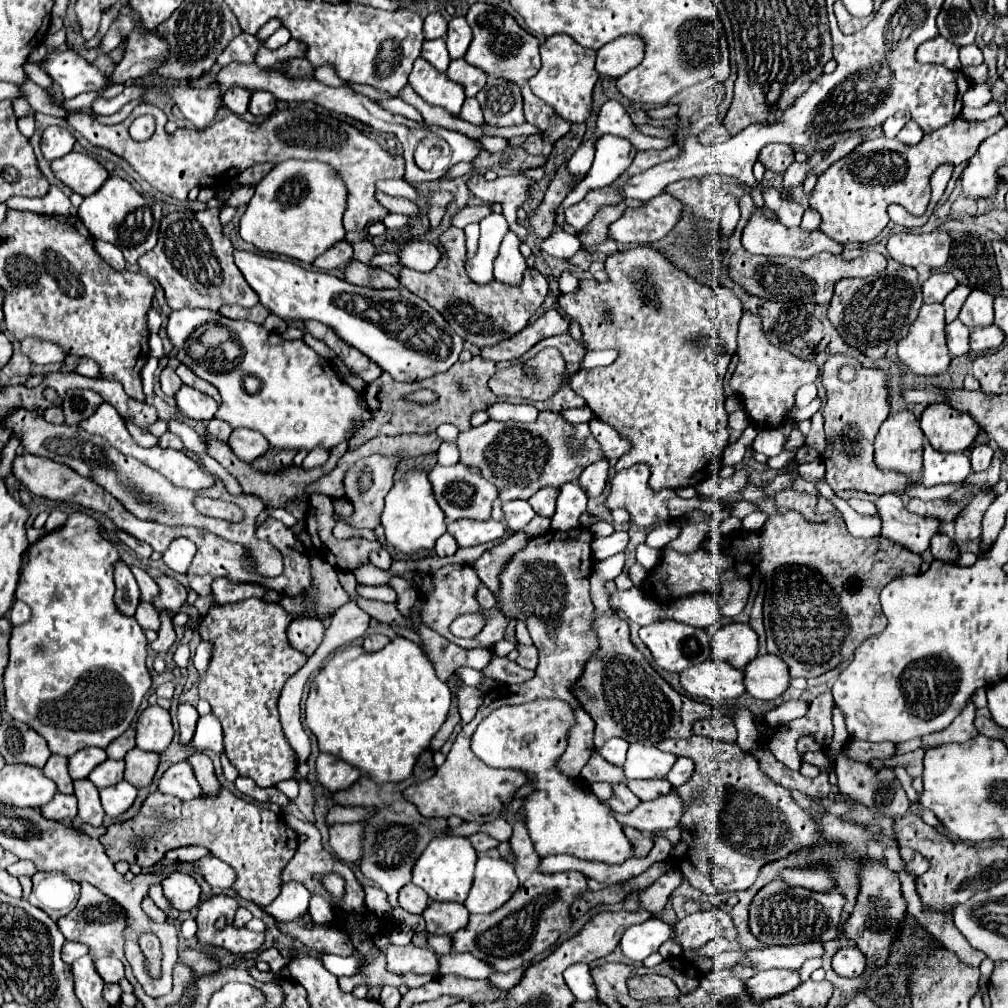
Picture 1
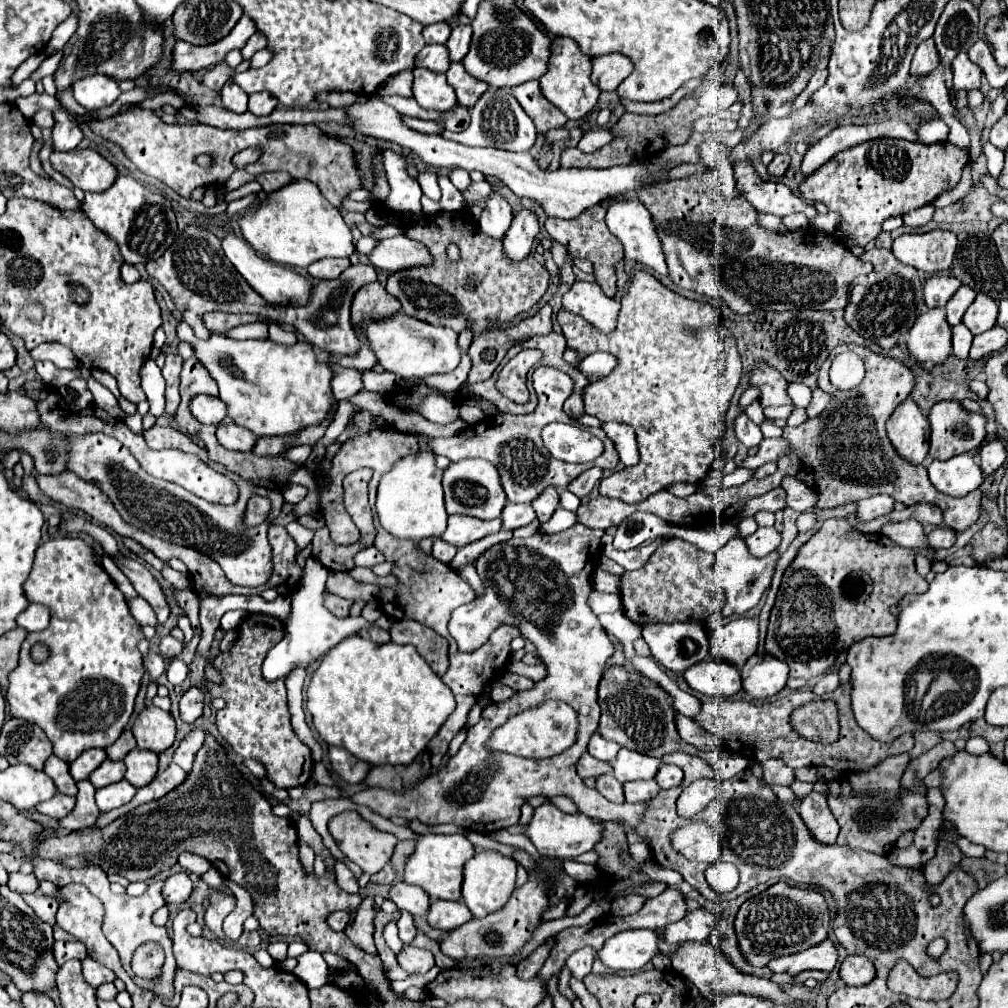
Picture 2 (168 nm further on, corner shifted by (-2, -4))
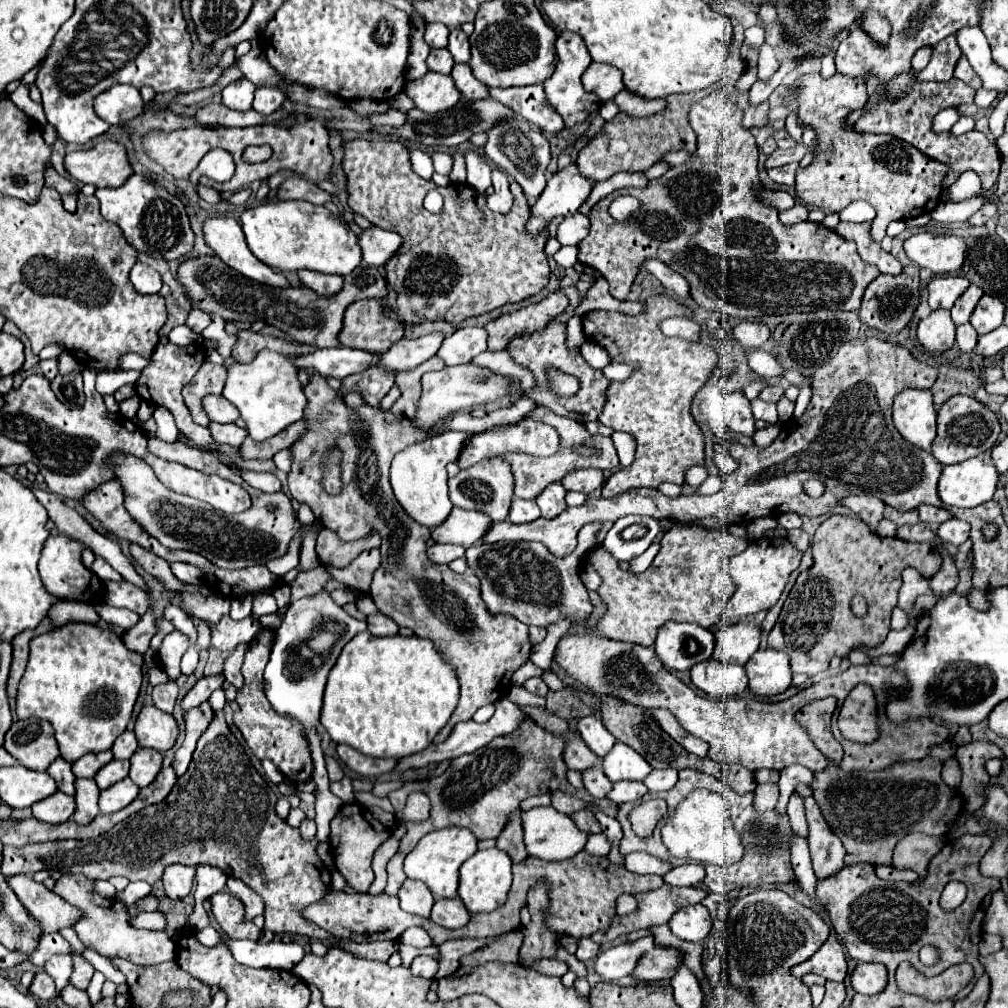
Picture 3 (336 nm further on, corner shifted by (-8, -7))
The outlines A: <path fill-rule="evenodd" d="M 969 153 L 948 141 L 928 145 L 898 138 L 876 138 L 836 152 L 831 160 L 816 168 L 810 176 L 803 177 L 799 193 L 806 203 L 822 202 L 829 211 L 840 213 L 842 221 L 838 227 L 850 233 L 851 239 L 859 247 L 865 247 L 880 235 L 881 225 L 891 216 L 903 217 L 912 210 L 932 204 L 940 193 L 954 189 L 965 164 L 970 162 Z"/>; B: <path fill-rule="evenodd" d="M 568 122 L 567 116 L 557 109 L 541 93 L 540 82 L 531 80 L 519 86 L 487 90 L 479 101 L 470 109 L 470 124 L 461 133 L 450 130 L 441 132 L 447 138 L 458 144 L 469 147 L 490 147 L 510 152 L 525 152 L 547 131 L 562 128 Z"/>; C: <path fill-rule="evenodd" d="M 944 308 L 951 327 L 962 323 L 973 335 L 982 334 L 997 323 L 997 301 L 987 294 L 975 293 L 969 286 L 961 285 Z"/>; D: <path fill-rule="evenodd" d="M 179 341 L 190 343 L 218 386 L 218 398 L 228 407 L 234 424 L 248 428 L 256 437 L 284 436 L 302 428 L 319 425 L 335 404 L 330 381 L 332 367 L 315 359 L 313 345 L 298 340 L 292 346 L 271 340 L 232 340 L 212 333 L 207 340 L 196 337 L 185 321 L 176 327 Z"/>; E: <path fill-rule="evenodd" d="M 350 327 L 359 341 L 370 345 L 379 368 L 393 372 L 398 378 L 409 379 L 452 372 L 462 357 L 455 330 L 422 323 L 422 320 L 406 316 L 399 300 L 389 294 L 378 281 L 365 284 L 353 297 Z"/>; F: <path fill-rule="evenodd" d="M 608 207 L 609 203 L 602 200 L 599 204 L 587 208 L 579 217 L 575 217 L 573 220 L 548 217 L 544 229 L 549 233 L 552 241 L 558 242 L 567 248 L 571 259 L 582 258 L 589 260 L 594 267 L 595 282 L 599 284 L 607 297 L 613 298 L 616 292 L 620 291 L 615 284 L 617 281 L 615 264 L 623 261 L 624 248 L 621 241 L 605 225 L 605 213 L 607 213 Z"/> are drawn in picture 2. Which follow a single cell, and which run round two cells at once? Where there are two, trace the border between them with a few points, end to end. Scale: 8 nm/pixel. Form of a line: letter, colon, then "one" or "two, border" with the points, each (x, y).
A: one
B: two, border (509, 88), (509, 92), (516, 99), (519, 106), (531, 118), (539, 137)
C: two, border (976, 293), (974, 300), (966, 308), (962, 316), (962, 322)
D: one
E: two, border (402, 311), (383, 321), (364, 322), (360, 326), (360, 330), (366, 341)
F: one

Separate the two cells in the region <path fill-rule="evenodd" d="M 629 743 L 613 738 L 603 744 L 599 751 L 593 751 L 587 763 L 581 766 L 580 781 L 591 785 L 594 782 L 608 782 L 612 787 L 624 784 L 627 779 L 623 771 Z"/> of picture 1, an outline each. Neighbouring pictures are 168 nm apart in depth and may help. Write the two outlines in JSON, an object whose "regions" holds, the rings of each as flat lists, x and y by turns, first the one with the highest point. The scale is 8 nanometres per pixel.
{"regions":[[[613,738,605,742,598,752,606,762,622,767,626,762,627,751,629,751,629,743,626,740]],[[596,750,593,751,587,763,581,766,579,779,586,785,591,785,594,782,608,782,612,787,627,781,623,767,606,762]]]}

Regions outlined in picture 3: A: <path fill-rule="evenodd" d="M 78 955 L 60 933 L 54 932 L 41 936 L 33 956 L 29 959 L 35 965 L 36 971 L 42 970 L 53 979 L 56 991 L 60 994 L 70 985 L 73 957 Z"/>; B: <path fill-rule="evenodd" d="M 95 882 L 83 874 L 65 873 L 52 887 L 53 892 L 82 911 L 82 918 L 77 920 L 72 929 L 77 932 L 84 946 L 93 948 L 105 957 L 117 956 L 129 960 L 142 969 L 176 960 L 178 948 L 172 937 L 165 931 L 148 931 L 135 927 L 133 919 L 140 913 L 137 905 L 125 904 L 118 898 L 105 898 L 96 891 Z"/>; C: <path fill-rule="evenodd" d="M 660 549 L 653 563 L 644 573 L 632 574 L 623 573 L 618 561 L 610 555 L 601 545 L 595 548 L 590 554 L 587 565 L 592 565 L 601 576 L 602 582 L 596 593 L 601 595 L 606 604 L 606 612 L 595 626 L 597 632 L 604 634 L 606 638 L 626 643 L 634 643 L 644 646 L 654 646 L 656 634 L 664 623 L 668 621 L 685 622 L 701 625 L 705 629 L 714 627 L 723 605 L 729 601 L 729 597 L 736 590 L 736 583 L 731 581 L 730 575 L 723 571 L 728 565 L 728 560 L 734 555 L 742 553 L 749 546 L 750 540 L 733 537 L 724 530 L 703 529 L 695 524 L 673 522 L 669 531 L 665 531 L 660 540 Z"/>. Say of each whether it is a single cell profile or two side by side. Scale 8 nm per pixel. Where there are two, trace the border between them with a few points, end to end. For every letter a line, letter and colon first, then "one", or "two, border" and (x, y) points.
A: two, border (72, 958), (68, 954), (54, 954), (44, 963), (43, 970)
B: one
C: one

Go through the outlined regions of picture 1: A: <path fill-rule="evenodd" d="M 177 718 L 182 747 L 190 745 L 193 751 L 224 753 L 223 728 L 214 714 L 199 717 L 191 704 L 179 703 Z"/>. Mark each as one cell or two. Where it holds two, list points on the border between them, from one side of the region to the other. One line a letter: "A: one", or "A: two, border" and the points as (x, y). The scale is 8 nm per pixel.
A: two, border (200, 717), (197, 720), (190, 744)

